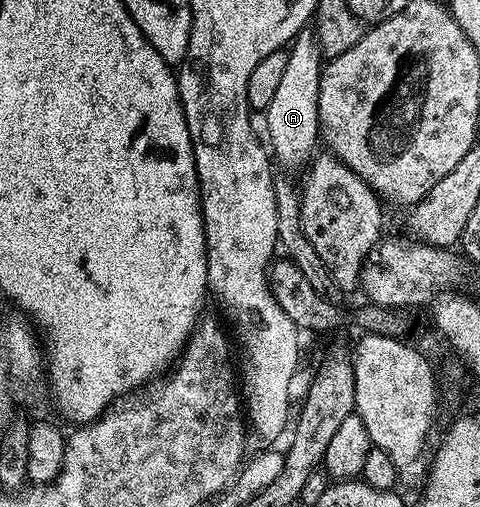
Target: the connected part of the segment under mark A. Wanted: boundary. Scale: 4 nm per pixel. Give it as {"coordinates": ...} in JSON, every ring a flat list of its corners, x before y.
{"coordinates":[[306,29,299,32,292,43,288,44,287,66,283,68,283,77,275,88,275,97,263,113,265,127,269,130,267,147,278,168,286,172,300,172,308,168,318,154,321,122,319,121,319,81,323,56,316,34]]}

